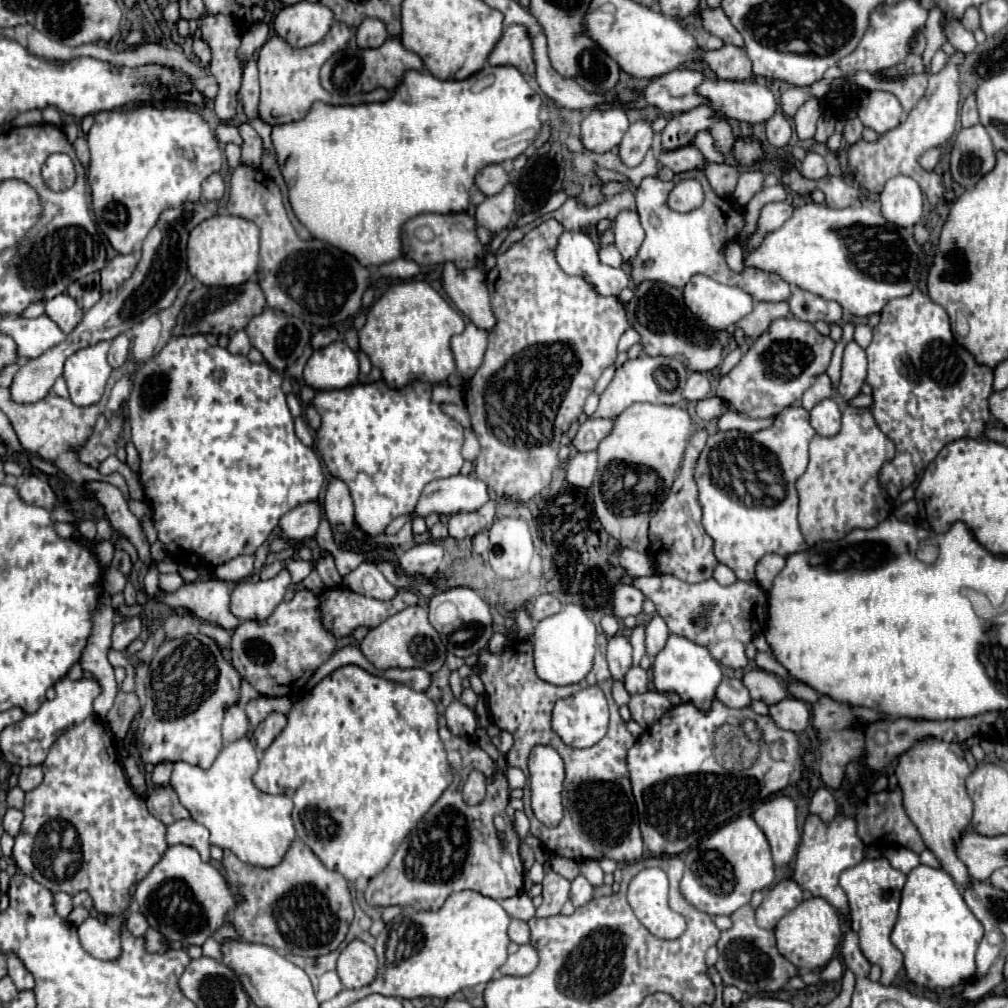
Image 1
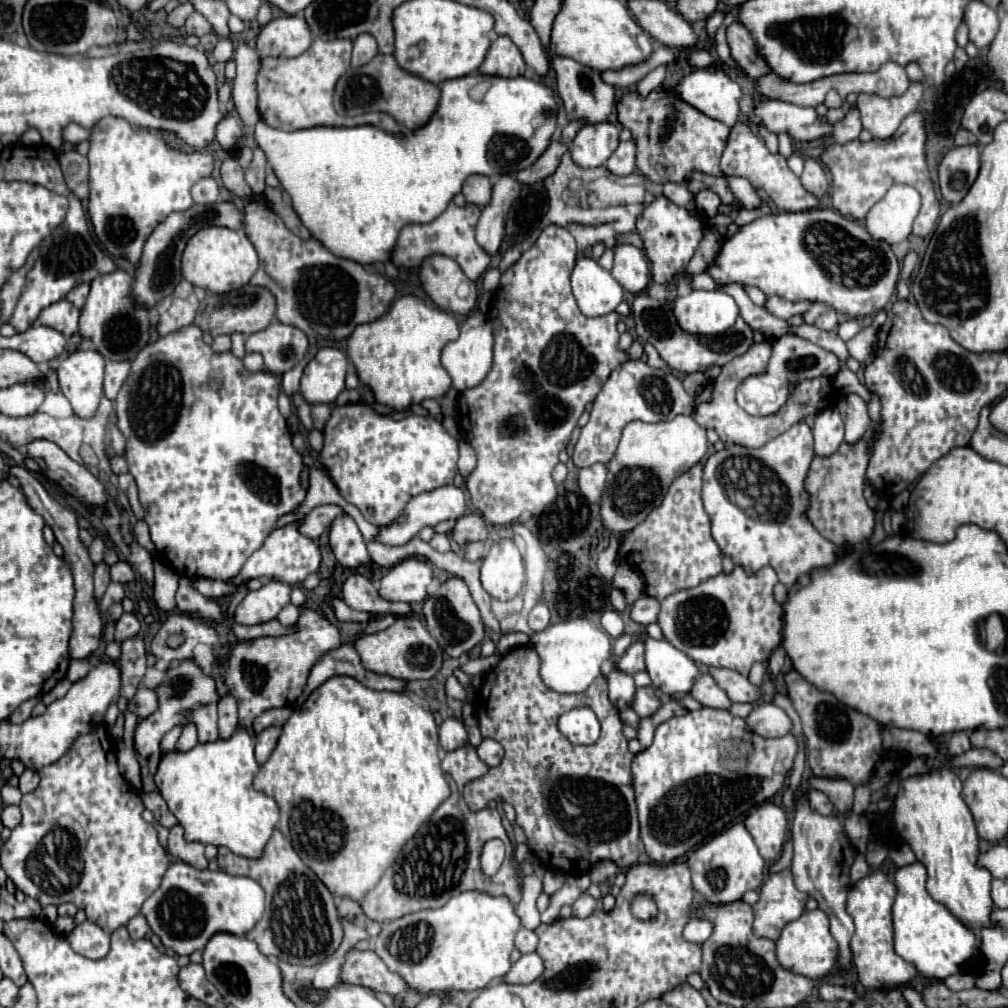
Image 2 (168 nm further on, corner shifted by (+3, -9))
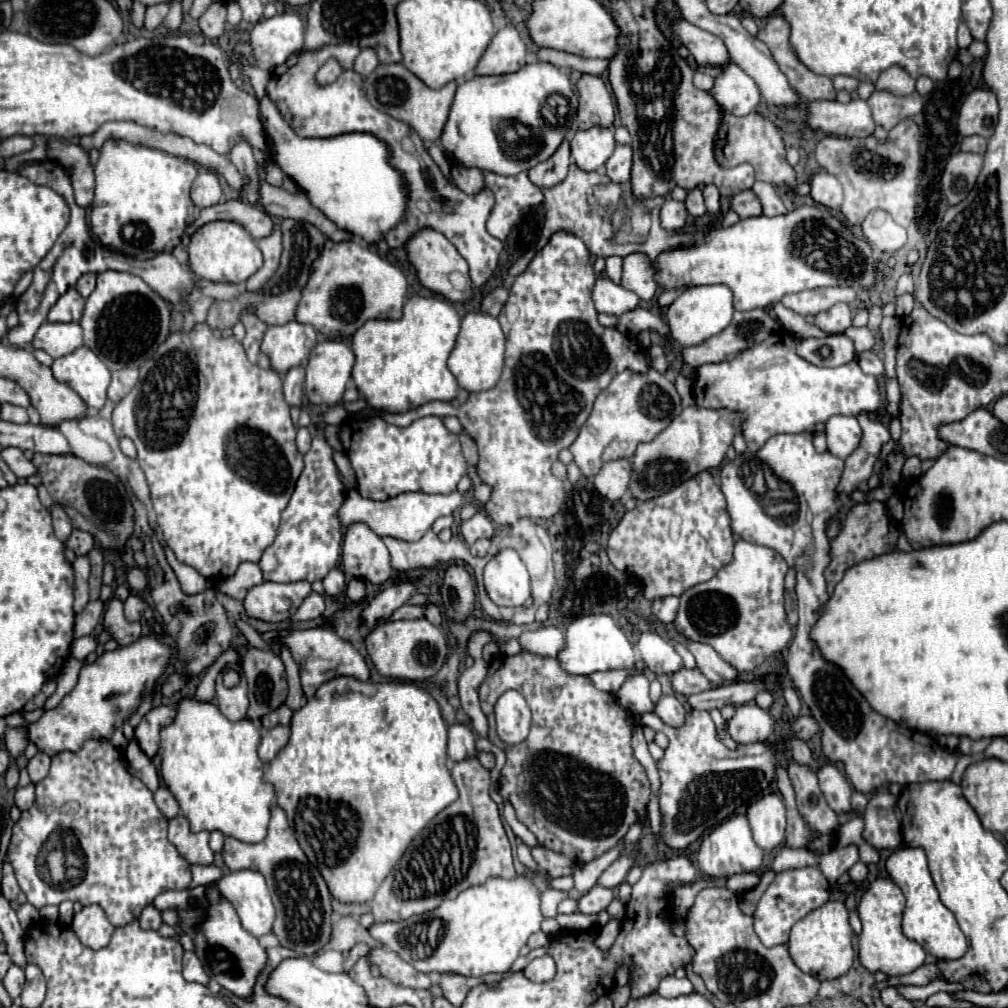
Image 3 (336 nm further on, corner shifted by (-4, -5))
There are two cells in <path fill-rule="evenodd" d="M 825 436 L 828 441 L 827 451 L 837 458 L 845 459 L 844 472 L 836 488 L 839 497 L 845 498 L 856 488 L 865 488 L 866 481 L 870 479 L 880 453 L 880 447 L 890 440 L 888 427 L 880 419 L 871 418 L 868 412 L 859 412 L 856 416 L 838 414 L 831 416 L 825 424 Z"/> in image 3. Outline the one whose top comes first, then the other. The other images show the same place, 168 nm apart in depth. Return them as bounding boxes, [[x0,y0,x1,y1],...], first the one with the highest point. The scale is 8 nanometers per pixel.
[[836,412,890,498],[825,414,861,459]]

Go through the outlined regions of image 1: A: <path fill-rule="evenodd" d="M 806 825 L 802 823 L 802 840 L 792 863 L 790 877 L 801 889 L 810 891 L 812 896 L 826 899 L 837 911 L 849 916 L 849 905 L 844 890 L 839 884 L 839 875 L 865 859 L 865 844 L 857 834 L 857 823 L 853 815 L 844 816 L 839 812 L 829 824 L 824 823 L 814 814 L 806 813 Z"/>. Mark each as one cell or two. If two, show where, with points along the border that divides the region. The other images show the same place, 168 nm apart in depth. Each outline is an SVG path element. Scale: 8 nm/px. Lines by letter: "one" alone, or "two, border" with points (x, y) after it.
A: one

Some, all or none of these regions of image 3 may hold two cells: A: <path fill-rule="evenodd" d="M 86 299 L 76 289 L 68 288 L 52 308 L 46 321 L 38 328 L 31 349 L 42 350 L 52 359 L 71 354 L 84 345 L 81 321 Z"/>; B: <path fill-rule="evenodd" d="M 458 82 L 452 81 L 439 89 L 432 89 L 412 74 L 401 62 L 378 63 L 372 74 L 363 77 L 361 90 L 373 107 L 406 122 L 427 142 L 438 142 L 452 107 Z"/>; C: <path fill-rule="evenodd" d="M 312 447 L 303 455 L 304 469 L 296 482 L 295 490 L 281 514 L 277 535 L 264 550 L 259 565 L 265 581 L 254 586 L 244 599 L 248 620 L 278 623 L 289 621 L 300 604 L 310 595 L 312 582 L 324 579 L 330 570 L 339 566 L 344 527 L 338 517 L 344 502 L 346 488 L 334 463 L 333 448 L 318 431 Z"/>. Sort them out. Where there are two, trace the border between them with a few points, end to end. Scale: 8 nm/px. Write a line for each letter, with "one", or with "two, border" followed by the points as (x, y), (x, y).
A: two, border (46, 321), (76, 321), (78, 323)
B: one
C: two, border (265, 581), (290, 582), (306, 580), (309, 583)

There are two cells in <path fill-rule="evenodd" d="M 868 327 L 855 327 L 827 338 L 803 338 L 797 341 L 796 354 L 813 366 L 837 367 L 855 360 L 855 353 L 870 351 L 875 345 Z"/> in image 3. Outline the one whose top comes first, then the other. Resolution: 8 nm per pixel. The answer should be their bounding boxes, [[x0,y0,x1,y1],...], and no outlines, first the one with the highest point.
[[837,325,875,353],[796,334,855,367]]

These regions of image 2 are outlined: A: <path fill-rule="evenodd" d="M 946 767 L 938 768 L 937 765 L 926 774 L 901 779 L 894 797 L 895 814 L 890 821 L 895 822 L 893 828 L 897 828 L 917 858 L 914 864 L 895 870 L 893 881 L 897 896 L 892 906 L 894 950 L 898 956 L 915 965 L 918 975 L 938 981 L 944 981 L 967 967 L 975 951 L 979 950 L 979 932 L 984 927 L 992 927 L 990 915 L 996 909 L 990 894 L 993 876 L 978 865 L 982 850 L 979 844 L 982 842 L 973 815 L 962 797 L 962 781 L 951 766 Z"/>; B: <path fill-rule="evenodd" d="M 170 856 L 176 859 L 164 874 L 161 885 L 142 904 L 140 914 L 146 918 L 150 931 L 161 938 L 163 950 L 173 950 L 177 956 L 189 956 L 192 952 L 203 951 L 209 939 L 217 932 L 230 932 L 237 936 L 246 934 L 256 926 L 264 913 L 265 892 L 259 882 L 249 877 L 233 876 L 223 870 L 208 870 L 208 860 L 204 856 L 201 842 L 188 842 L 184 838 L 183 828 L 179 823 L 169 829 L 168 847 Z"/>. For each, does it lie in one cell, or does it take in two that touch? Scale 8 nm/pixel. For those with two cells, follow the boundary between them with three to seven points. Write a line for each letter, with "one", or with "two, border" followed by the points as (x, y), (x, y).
A: two, border (917, 861), (926, 872), (926, 891), (972, 929), (978, 942)
B: two, border (176, 861), (184, 861), (199, 869), (206, 869)

